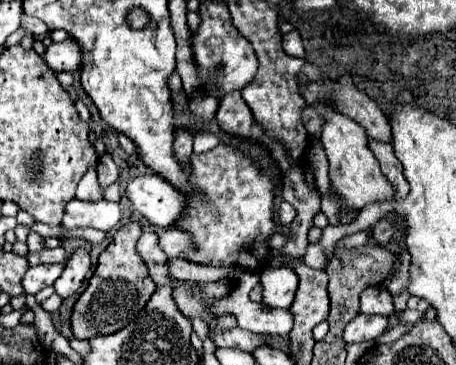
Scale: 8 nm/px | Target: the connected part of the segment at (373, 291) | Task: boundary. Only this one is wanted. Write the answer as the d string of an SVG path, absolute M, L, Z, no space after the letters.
M370 287L370 289L366 289L362 293L360 301L362 301L362 305L360 305L362 313L386 315L386 317L394 313L392 297L388 295L388 291L384 291L384 287Z

